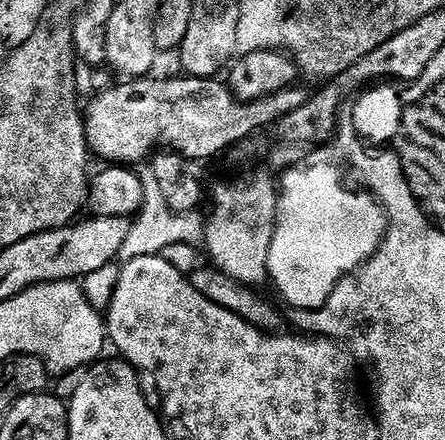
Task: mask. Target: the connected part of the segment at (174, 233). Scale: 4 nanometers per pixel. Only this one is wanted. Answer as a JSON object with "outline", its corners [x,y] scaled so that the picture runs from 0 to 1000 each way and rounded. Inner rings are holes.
{"outline":[[[315,377],[308,391],[321,425],[324,457],[292,505],[285,543],[276,552],[276,566],[270,568],[265,586],[283,598],[301,591],[303,584],[369,577],[378,564],[398,555],[454,559],[461,550],[461,507],[454,482],[438,477],[402,486],[398,480],[389,480],[375,464],[375,452],[366,448],[366,430],[342,377]]]}

